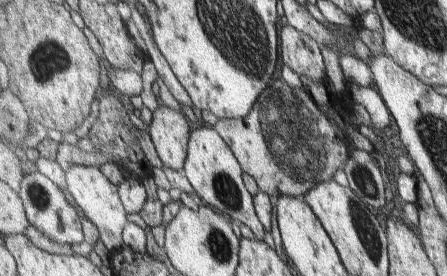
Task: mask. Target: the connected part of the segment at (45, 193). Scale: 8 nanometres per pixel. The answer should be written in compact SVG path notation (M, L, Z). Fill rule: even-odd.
M33 172L26 174L22 180L22 188L19 193L20 198L25 205L29 224L35 227L46 237L59 242L60 244L68 244L76 246L84 242L84 232L82 232L82 218L76 212L76 208L68 202L66 194L44 174Z

